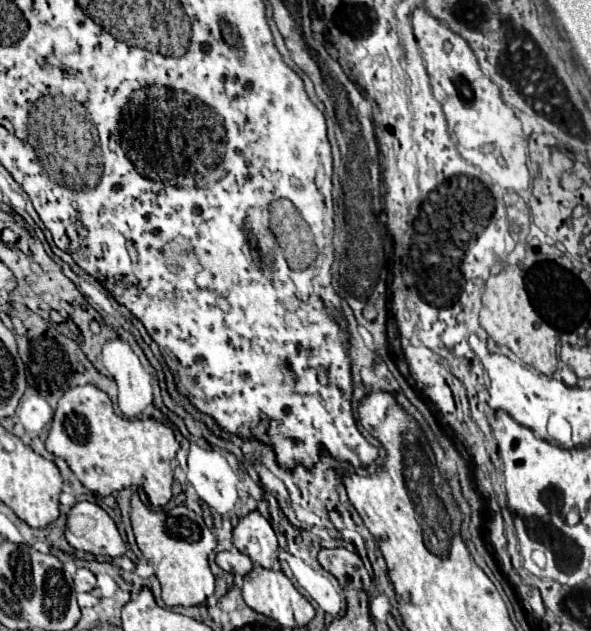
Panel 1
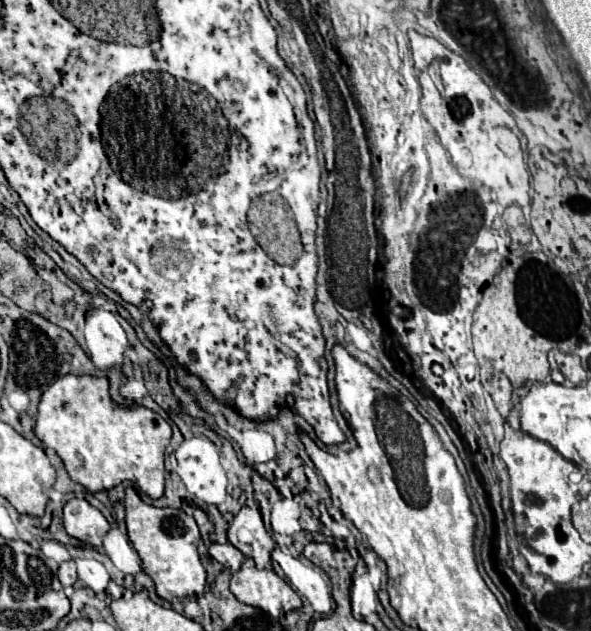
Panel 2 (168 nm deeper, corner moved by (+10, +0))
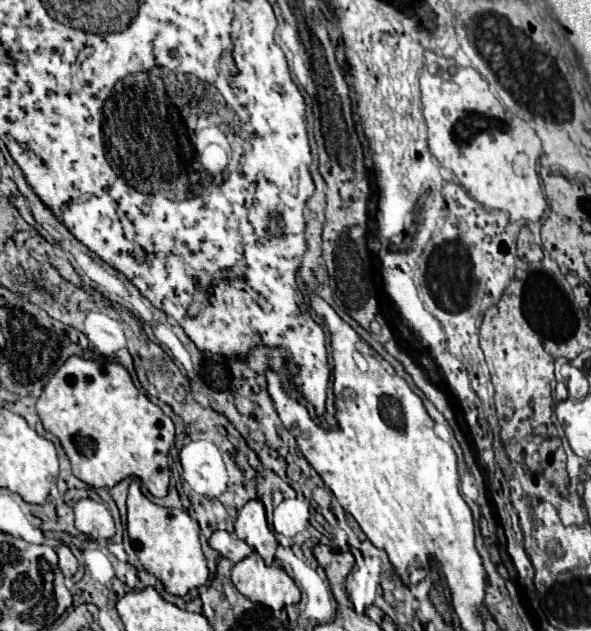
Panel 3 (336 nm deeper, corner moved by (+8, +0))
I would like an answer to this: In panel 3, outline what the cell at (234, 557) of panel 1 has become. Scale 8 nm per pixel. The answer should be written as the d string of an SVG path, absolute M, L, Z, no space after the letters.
M214 531L208 543L212 549L216 549L220 555L230 559L232 563L238 563L240 559L252 553L252 547L248 547L242 539L238 539L234 533L228 533L228 531Z

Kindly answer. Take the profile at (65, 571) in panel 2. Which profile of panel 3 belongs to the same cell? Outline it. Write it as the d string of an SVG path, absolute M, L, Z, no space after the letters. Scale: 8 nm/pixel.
M60 545L60 547L56 549L56 553L58 553L58 559L60 559L60 569L64 571L66 577L72 577L72 575L76 573L76 569L78 569L76 557L74 557L72 551L68 549L68 545Z

